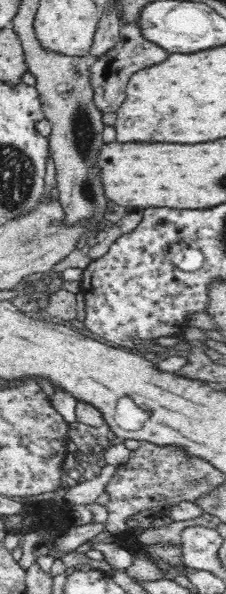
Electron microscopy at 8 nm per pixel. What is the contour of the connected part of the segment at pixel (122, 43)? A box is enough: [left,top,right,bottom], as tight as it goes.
[90,22,170,113]

